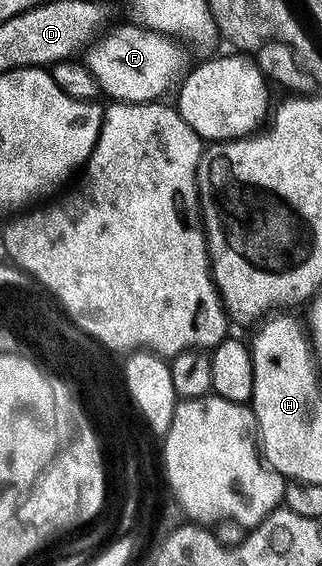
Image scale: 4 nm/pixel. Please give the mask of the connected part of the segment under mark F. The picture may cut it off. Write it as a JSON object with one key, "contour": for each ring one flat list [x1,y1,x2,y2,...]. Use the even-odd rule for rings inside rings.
{"contour":[[137,22,122,24,108,32,99,35,85,49,84,63,86,69,96,78,99,89,103,93,107,92,111,101,149,104,157,101,161,97,158,95,183,75,187,67,186,52,182,49,185,47,175,37,154,32]]}

